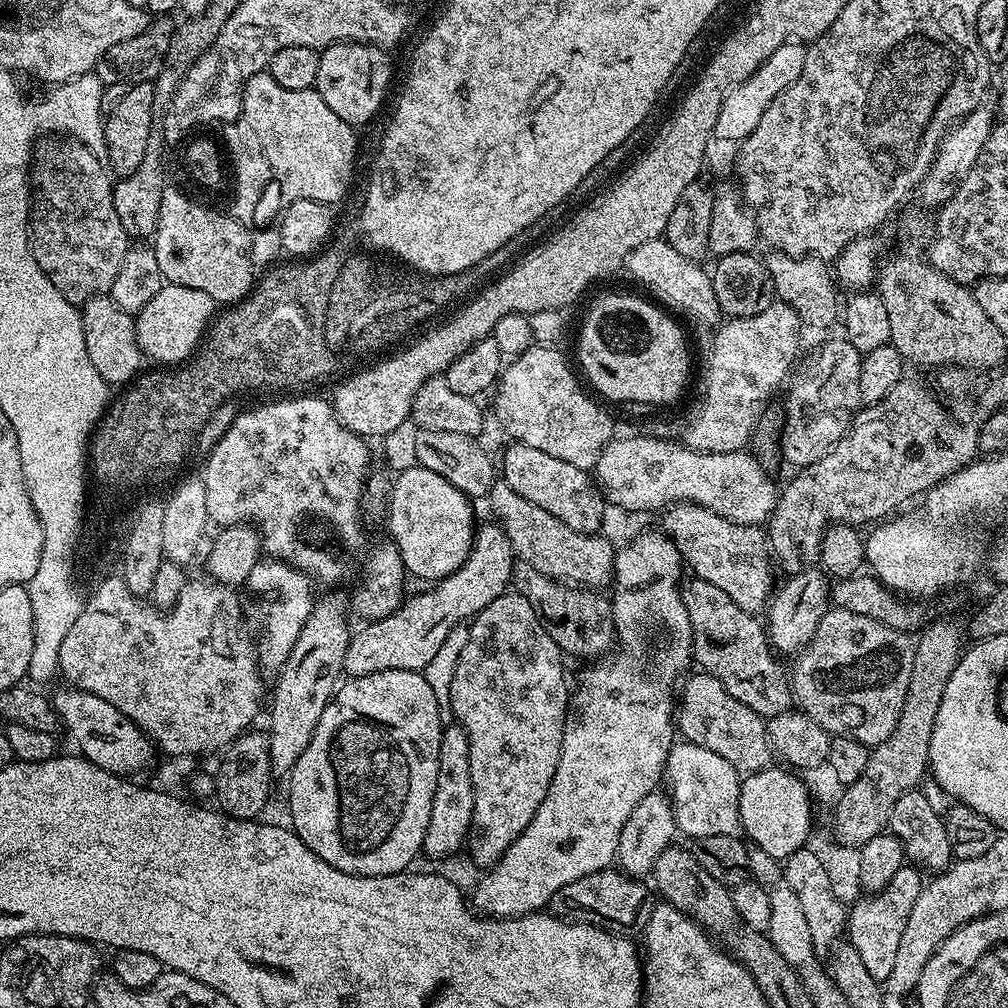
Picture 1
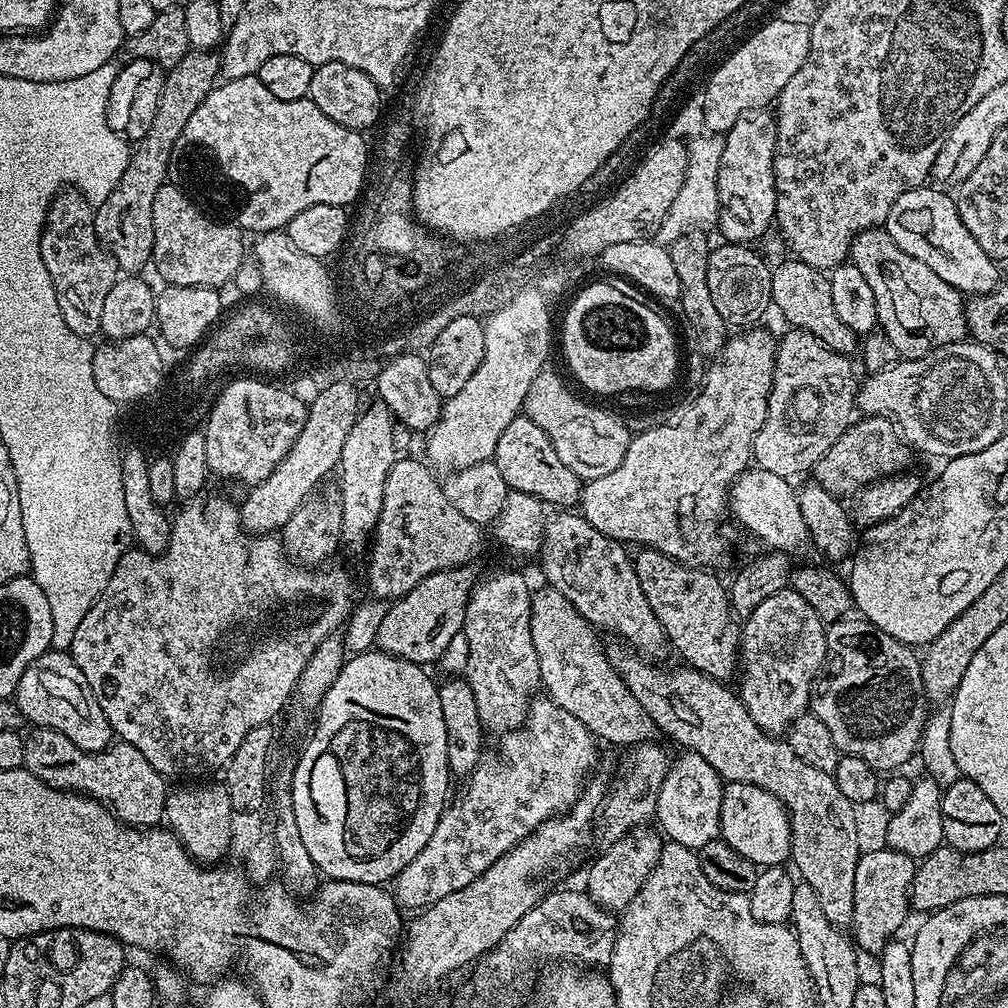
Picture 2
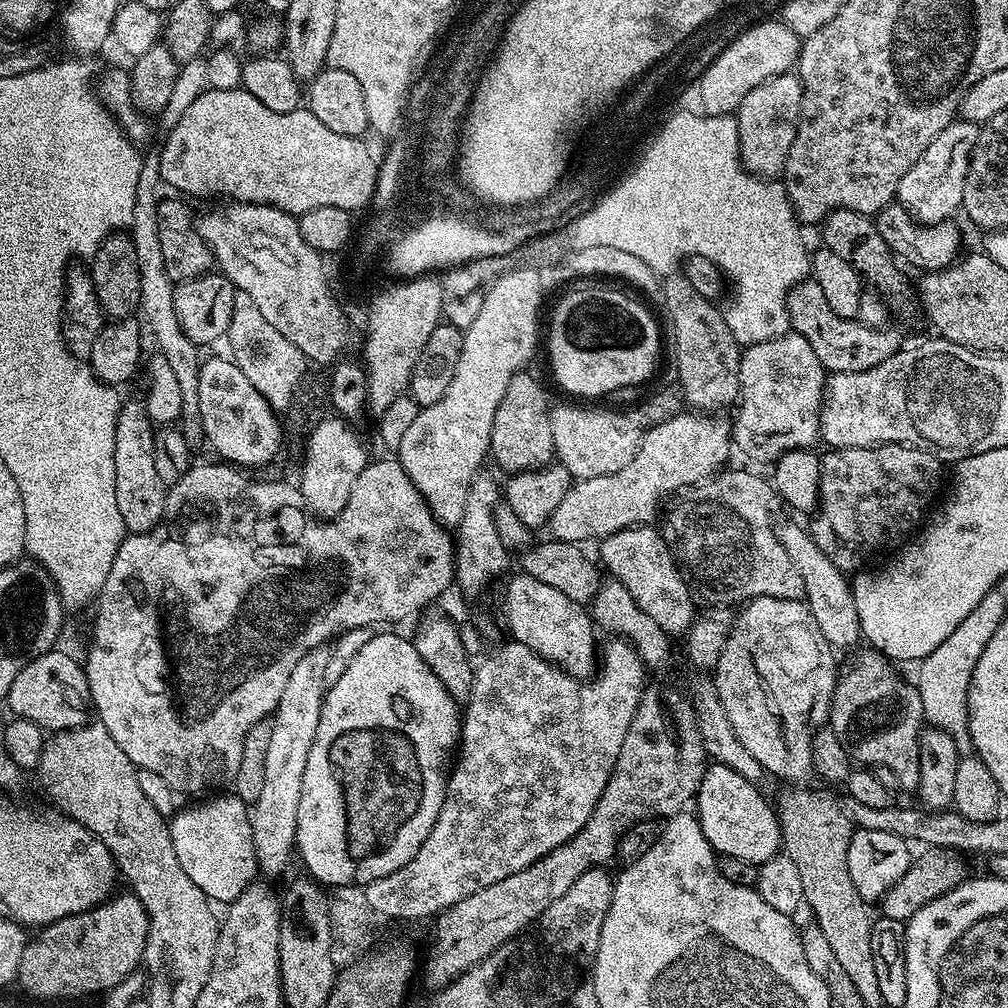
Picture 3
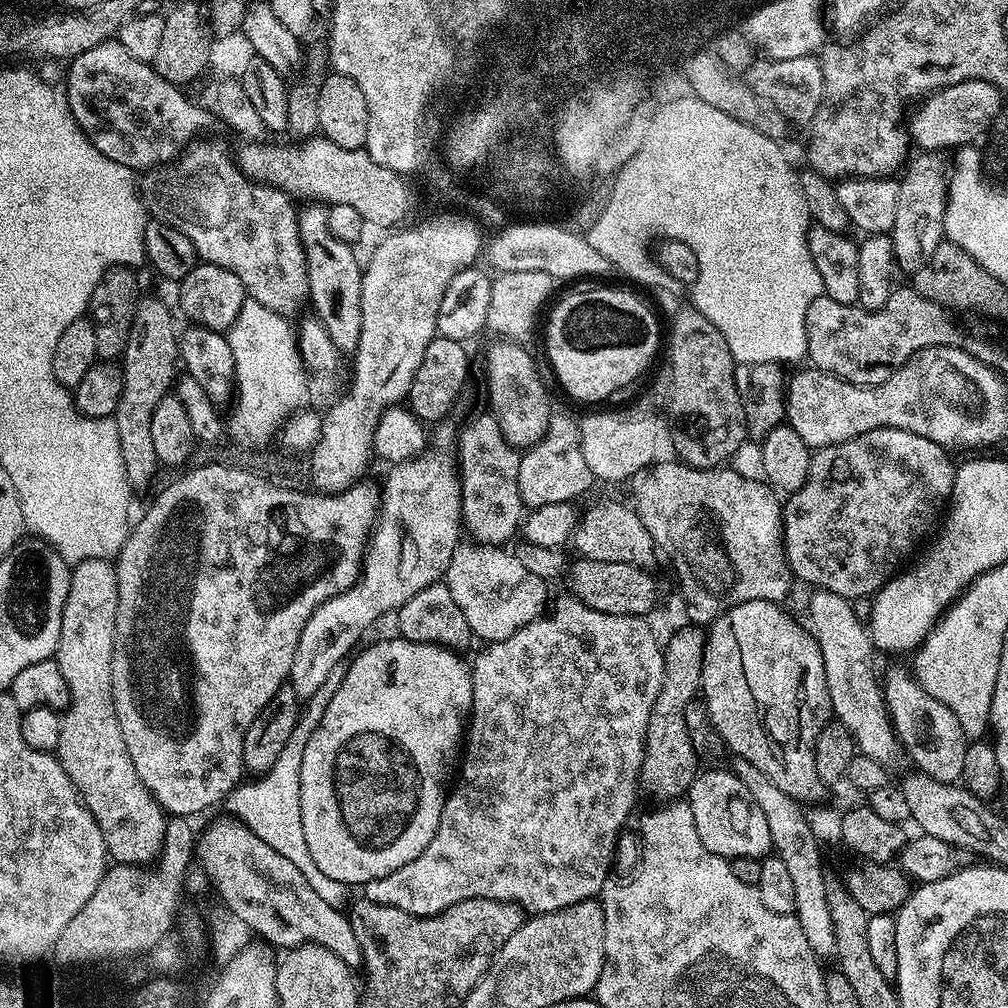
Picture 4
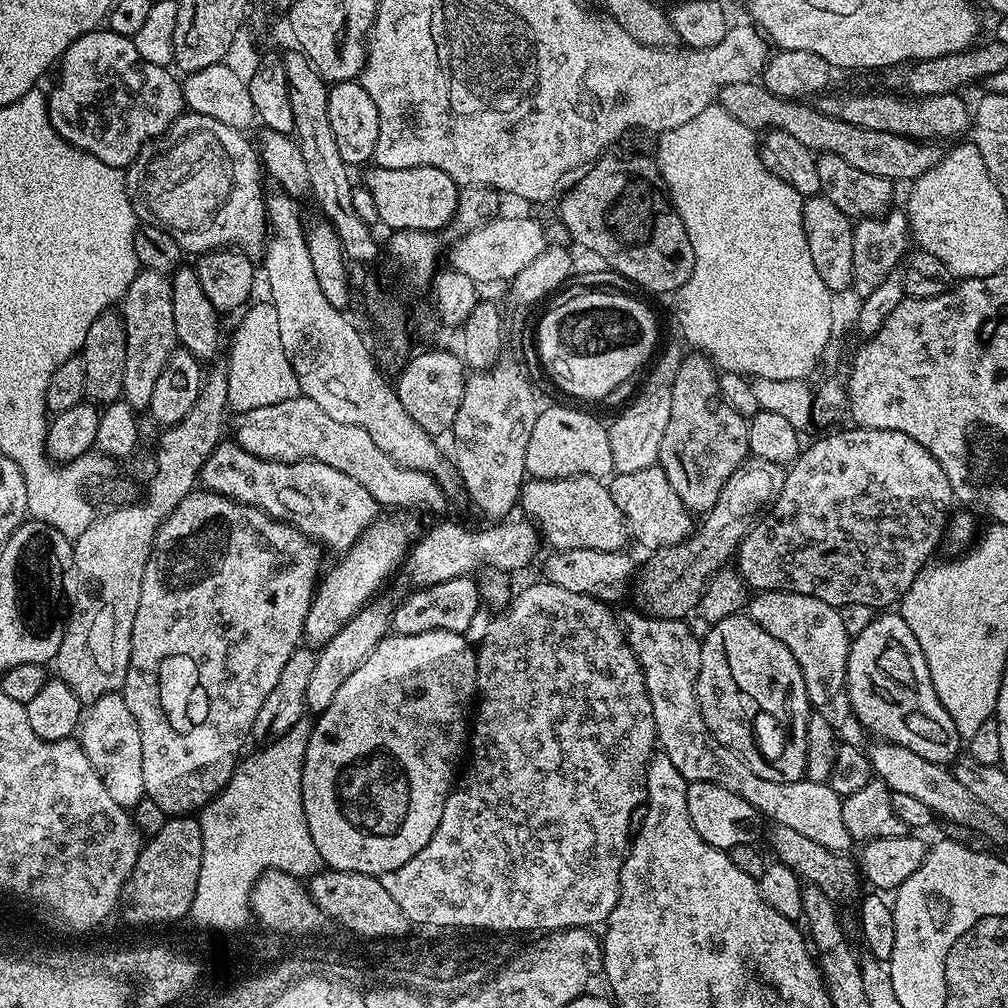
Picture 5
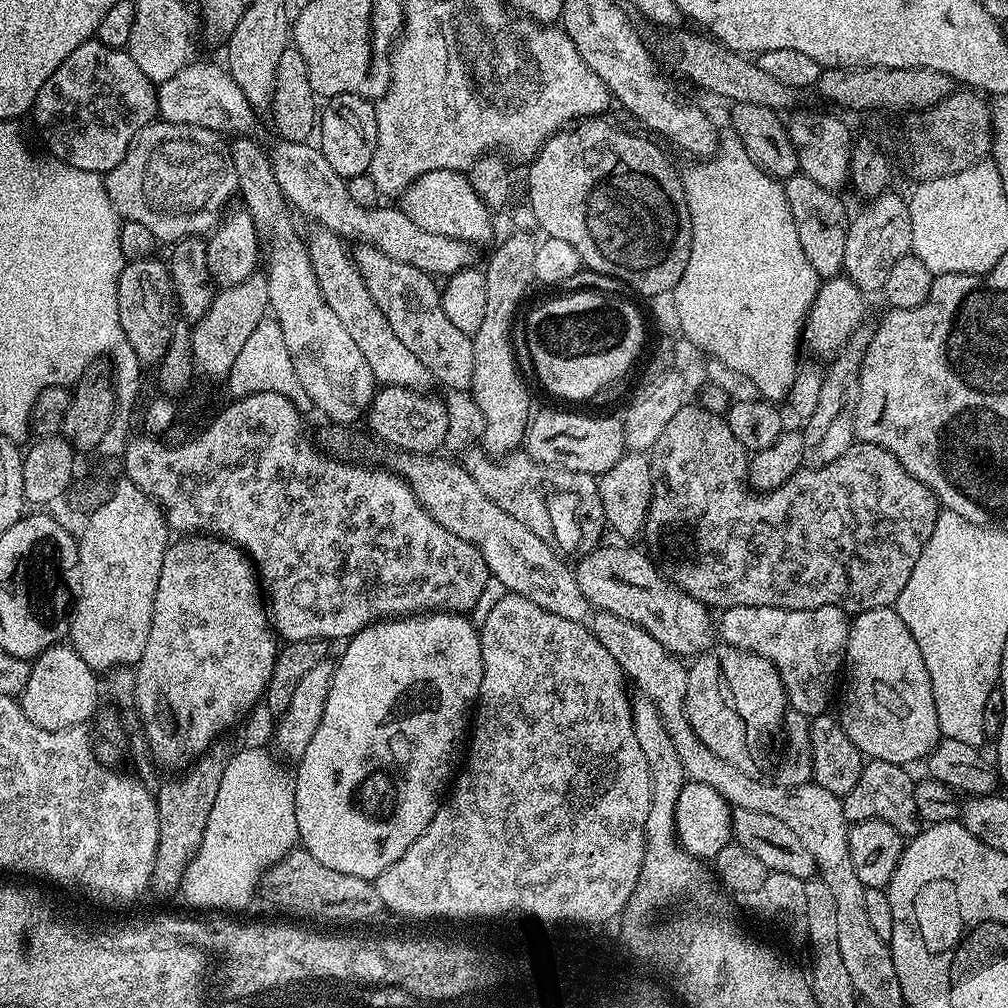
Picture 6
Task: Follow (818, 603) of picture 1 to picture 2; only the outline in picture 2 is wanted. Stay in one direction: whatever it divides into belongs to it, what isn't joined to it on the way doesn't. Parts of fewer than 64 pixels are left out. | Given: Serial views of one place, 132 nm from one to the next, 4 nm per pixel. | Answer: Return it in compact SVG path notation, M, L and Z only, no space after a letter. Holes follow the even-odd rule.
M791 587L783 588L778 594L770 594L754 614L743 621L738 649L738 695L746 706L750 718L758 722L763 732L769 734L787 733L790 725L804 712L809 711L812 698L812 686L820 669L824 667L826 654L826 625L818 618L814 606L802 598L802 594L792 591Z

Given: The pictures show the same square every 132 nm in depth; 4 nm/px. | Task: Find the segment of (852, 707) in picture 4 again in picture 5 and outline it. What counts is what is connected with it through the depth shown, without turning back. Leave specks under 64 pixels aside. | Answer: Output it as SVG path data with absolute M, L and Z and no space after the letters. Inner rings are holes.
M876 742L866 753L873 773L884 781L886 787L898 794L910 794L920 799L923 804L930 806L930 810L939 819L941 816L954 824L962 824L982 832L1001 831L1000 821L994 818L994 814L990 814L990 810L986 810L986 806L982 806L982 802L978 802L978 798L974 798L974 794L970 794L970 790L966 790L966 786L962 786L962 782L958 782L951 767L930 762L914 754L914 750L891 742Z

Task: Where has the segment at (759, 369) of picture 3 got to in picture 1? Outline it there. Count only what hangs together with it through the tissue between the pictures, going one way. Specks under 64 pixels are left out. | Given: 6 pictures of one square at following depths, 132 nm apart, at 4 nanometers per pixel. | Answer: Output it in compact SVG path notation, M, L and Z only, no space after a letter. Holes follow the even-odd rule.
M847 338L828 340L820 348L816 356L816 365L812 373L801 384L796 384L788 392L788 401L784 404L784 428L778 432L778 452L788 464L793 464L793 469L799 470L818 462L818 458L825 456L831 448L846 434L852 425L852 418L861 407L860 391L858 390L858 374L860 373L861 352L850 346Z

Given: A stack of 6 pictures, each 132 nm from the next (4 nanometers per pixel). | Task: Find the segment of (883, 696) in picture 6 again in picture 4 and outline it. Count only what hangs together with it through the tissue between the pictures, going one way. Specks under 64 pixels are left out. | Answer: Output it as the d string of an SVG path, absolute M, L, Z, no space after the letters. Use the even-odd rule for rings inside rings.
M904 668L890 669L888 677L883 677L882 691L884 707L895 729L896 739L916 763L913 765L931 780L956 784L962 774L962 762L966 762L969 741L965 740L955 714L942 706L942 702L930 698L909 669L908 672Z

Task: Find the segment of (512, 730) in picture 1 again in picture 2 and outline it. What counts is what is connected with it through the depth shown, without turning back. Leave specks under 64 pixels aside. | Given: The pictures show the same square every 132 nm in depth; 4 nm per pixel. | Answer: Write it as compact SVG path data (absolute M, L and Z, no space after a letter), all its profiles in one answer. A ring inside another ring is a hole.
M500 572L489 580L481 579L468 599L462 631L469 654L462 663L462 679L468 683L470 690L474 690L474 706L478 706L480 725L489 733L503 734L521 727L528 718L534 697L541 691L538 650L534 650L534 638L530 634L531 613L532 592L527 578L520 572Z

